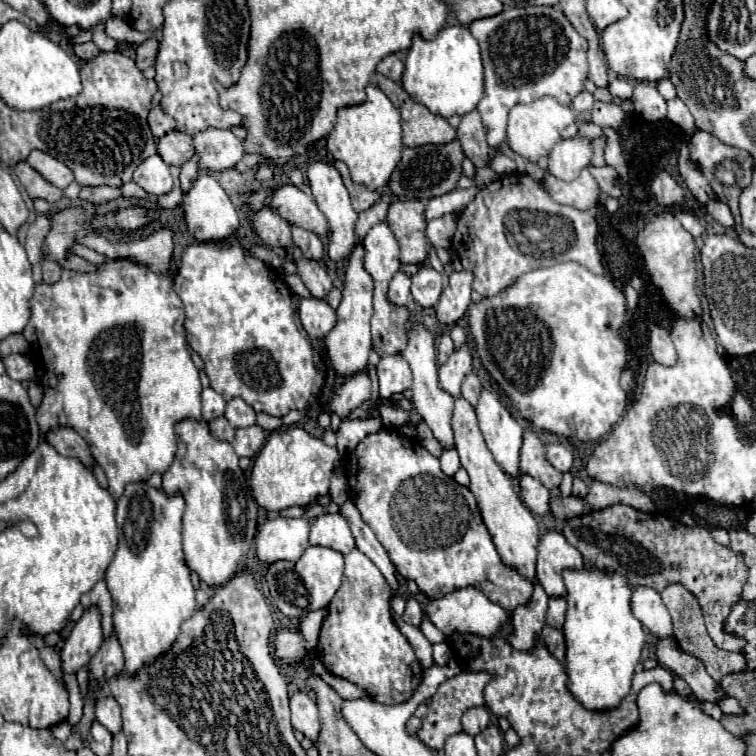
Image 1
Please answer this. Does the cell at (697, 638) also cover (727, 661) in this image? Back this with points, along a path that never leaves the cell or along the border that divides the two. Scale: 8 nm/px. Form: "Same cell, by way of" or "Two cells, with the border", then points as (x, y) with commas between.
Same cell, by way of (710, 655)

